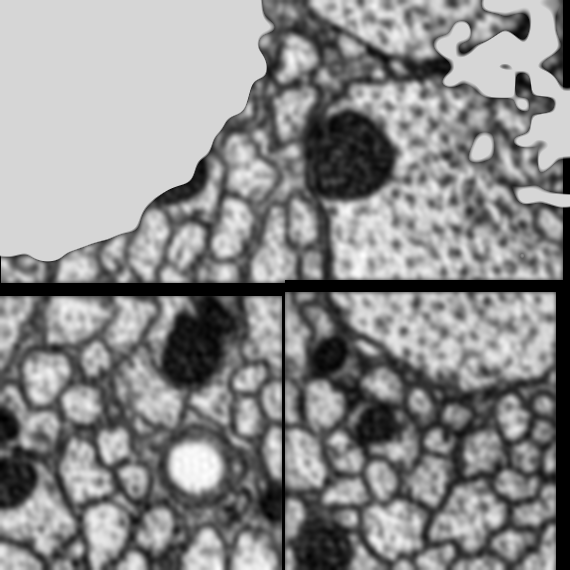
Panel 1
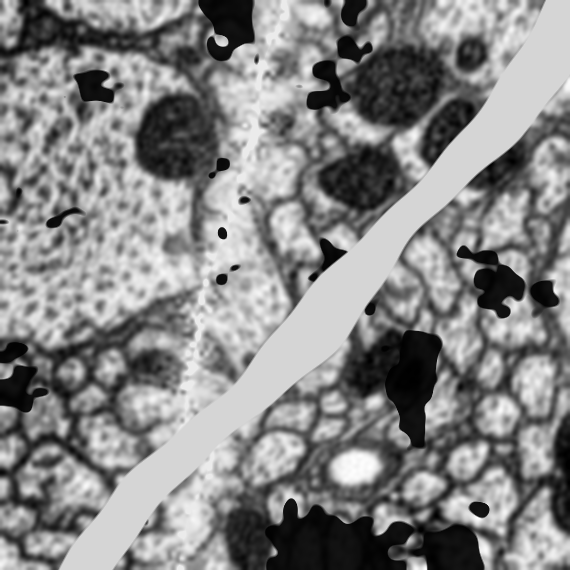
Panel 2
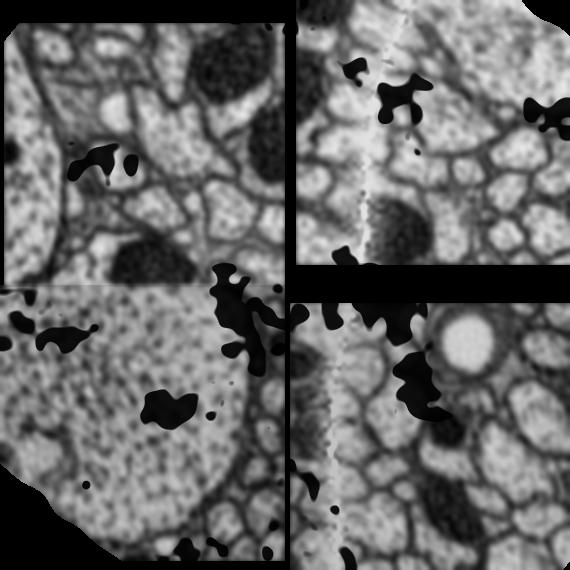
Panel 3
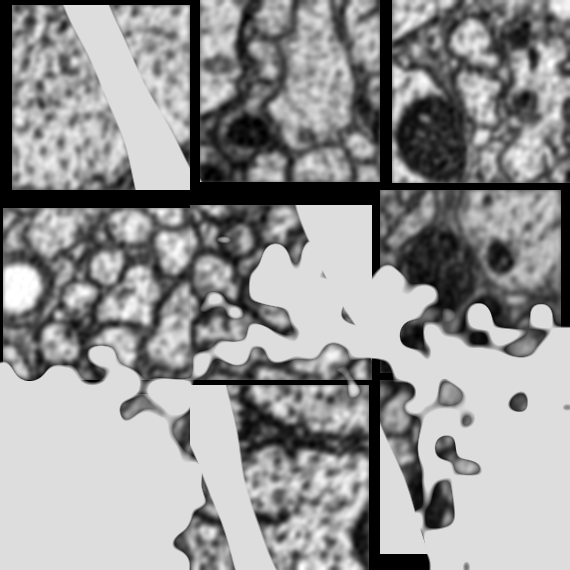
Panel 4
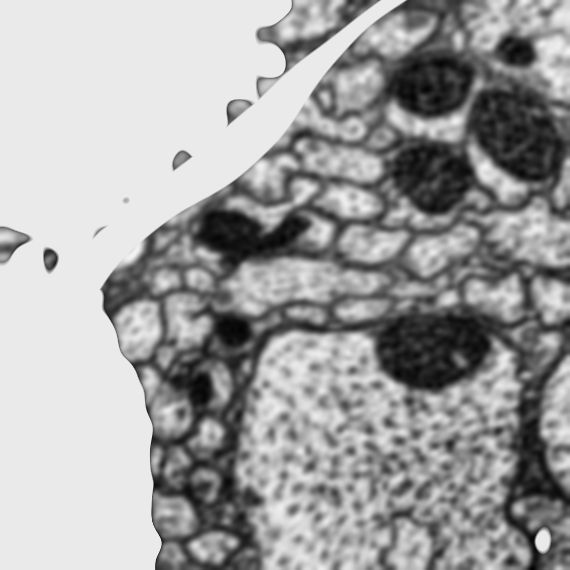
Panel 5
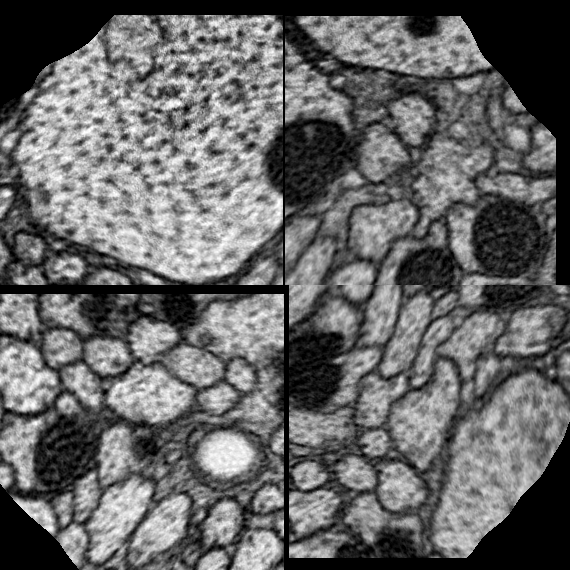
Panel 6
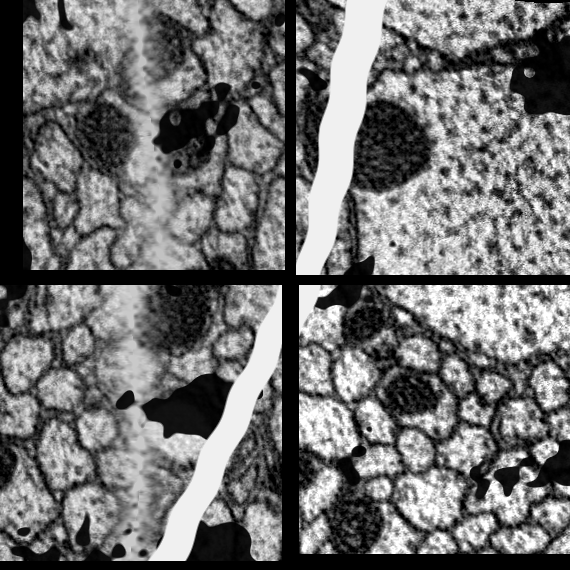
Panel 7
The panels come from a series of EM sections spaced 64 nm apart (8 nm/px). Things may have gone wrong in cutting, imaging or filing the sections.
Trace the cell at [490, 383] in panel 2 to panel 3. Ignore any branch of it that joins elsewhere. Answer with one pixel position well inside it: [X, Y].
[467, 169]

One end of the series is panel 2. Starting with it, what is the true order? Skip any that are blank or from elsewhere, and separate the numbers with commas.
2, 4, 5, 6, 1, 7, 3

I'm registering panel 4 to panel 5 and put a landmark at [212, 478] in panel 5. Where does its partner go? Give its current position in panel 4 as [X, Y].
[244, 231]

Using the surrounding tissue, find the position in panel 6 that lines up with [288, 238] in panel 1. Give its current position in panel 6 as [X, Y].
[289, 270]

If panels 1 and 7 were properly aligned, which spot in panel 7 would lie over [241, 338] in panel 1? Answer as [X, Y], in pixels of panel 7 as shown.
[227, 302]

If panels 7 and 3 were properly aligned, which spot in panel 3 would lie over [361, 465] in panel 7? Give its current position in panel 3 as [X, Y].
[399, 463]

